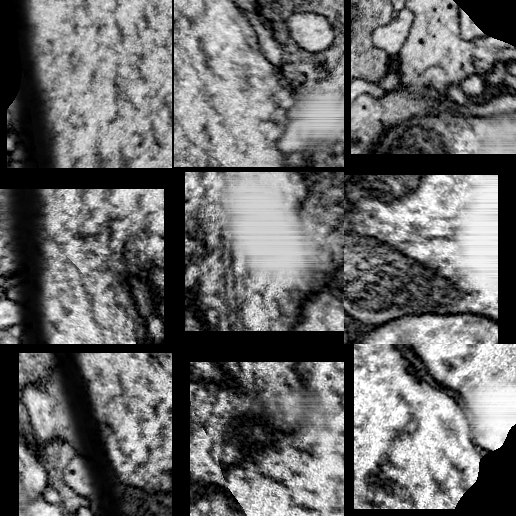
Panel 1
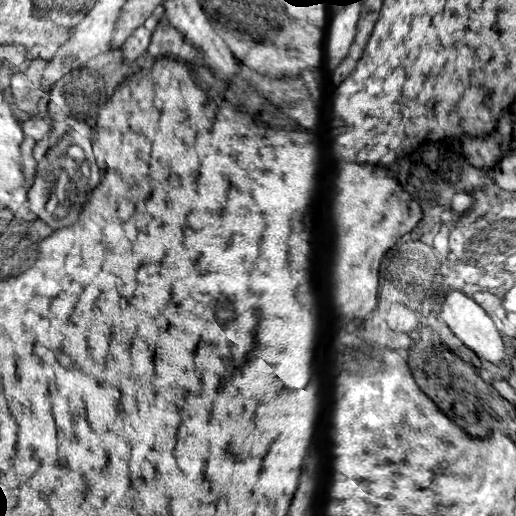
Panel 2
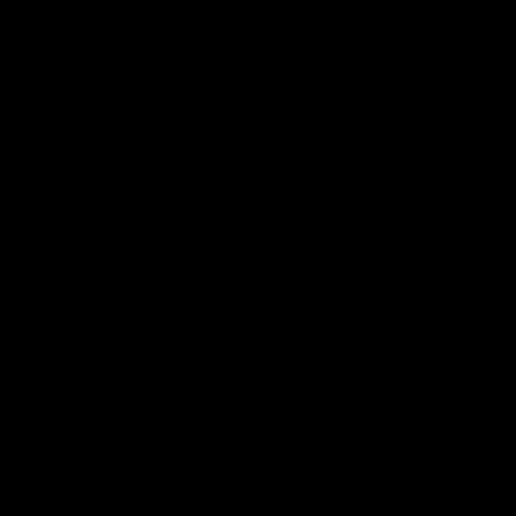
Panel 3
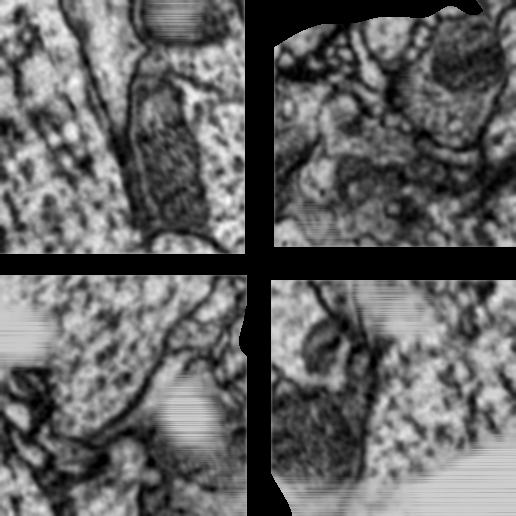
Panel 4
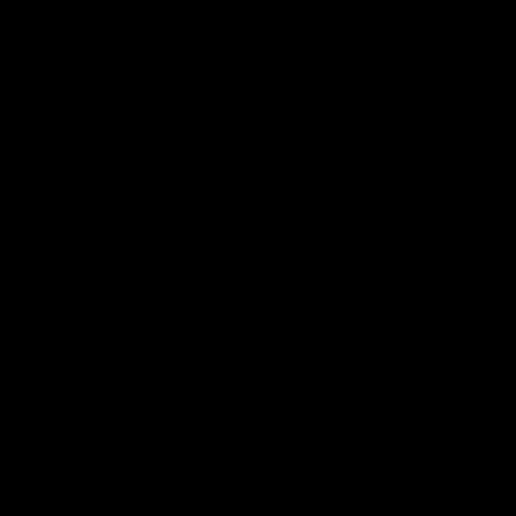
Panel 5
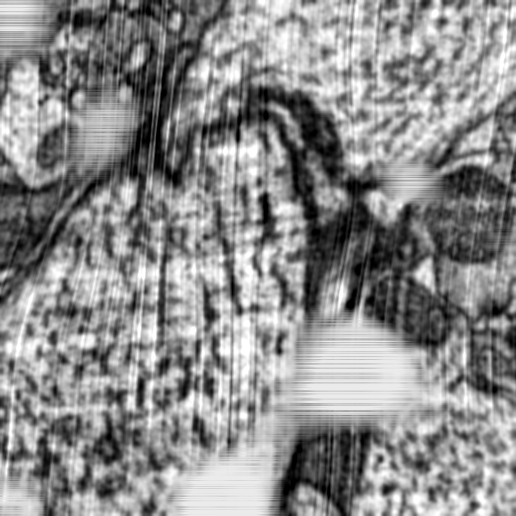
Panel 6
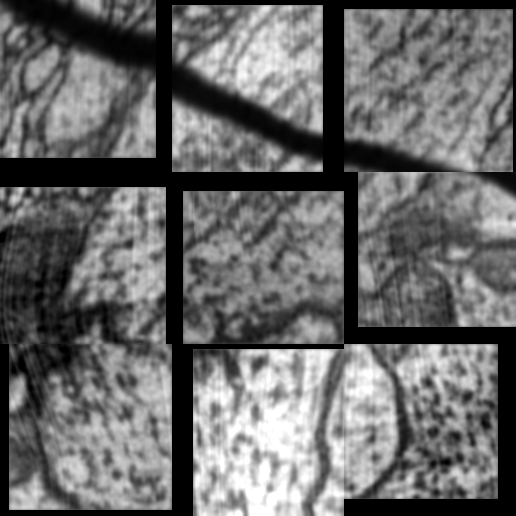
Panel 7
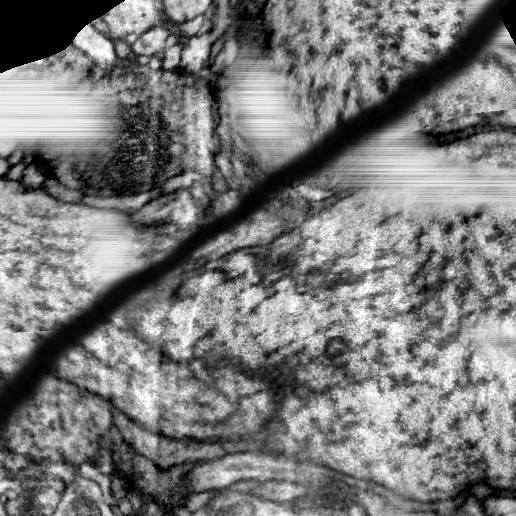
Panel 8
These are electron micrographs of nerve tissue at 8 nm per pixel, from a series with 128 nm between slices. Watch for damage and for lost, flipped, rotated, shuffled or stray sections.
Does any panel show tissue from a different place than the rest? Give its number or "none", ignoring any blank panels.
none

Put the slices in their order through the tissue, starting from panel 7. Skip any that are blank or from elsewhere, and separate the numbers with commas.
7, 1, 8, 6, 4, 2

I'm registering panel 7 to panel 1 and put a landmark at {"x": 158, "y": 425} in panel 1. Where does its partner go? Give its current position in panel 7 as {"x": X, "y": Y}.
{"x": 153, "y": 219}

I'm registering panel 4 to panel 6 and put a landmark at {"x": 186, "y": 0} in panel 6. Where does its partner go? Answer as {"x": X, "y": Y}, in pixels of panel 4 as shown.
{"x": 430, "y": 122}

